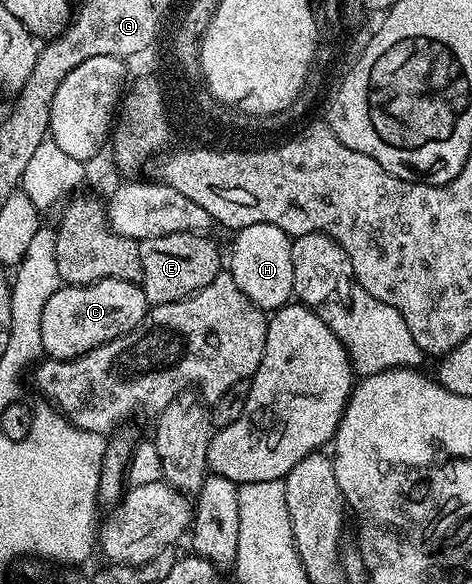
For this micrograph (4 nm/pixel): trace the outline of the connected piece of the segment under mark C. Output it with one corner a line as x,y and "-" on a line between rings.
100,279
85,287
61,285
42,311
43,354
49,359
77,359
98,345
130,333
150,310
140,283

